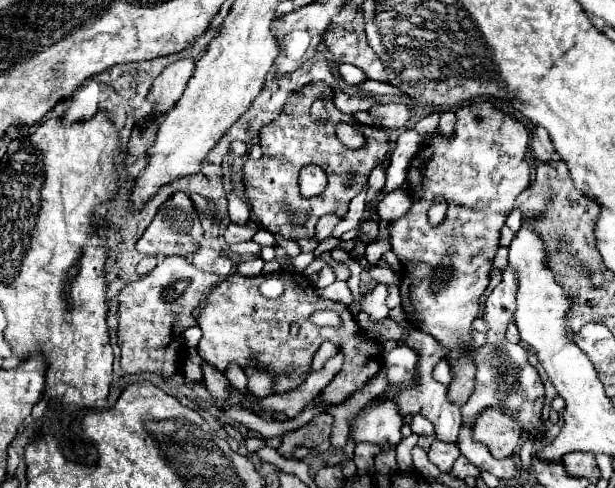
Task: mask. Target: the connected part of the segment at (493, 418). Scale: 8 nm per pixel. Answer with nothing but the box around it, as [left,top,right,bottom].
[474,409,522,459]

